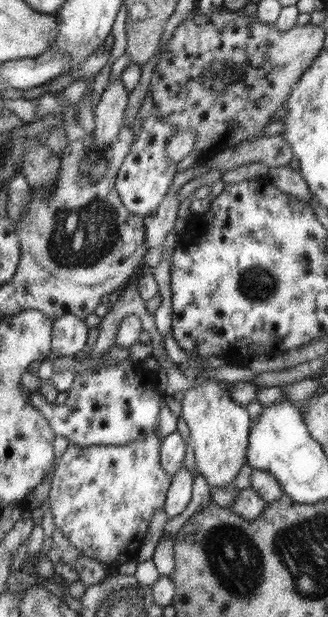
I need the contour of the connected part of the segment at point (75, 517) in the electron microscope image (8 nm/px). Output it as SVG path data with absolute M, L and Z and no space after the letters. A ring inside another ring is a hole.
M156 431L123 446L80 447L69 443L66 447L56 471L51 475L51 488L46 502L62 535L86 557L105 563L108 567L118 565L123 568L127 562L136 561L150 520L158 509L166 505L167 491L171 485L172 477L160 463L161 444L162 439Z

